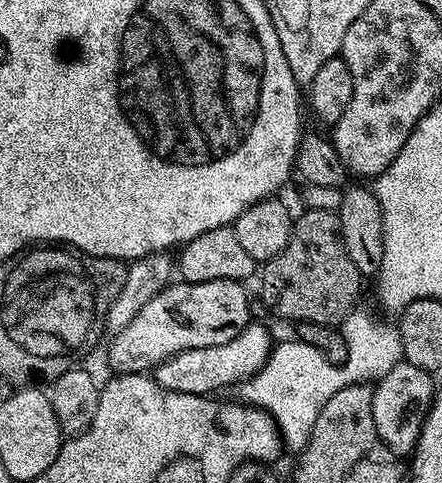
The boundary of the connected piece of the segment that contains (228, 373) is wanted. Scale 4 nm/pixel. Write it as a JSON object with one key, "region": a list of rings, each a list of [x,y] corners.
{"region":[[[256,320],[249,321],[248,325],[226,344],[218,344],[210,348],[190,348],[186,352],[178,352],[162,364],[158,364],[154,371],[156,383],[162,388],[170,388],[170,392],[186,392],[187,394],[213,395],[220,392],[223,386],[235,387],[243,384],[255,376],[266,364],[272,354],[274,339],[264,326],[259,326]]]}

